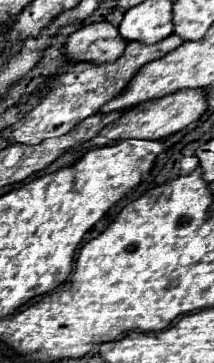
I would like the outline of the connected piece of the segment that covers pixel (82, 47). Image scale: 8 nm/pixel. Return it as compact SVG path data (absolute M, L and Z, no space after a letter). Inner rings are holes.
M107 20L87 24L73 32L65 42L69 60L87 60L87 62L113 62L123 54L127 40L121 38L117 26Z

